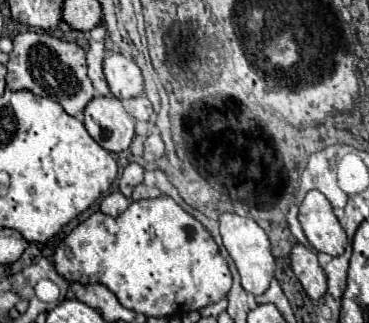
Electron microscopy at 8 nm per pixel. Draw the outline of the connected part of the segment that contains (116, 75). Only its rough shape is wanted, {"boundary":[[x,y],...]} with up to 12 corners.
{"boundary":[[104,57],[104,75],[114,97],[130,99],[144,91],[132,57]]}

